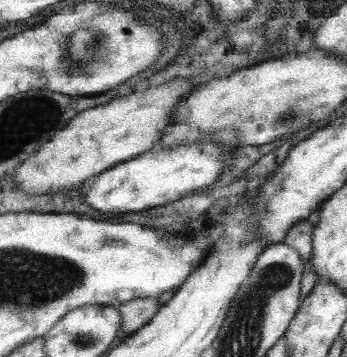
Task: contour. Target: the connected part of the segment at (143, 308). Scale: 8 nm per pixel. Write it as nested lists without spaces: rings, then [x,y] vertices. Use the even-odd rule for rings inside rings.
[[[142,298],[126,302],[119,309],[123,318],[120,340],[147,326],[156,315],[160,307],[159,298]]]

